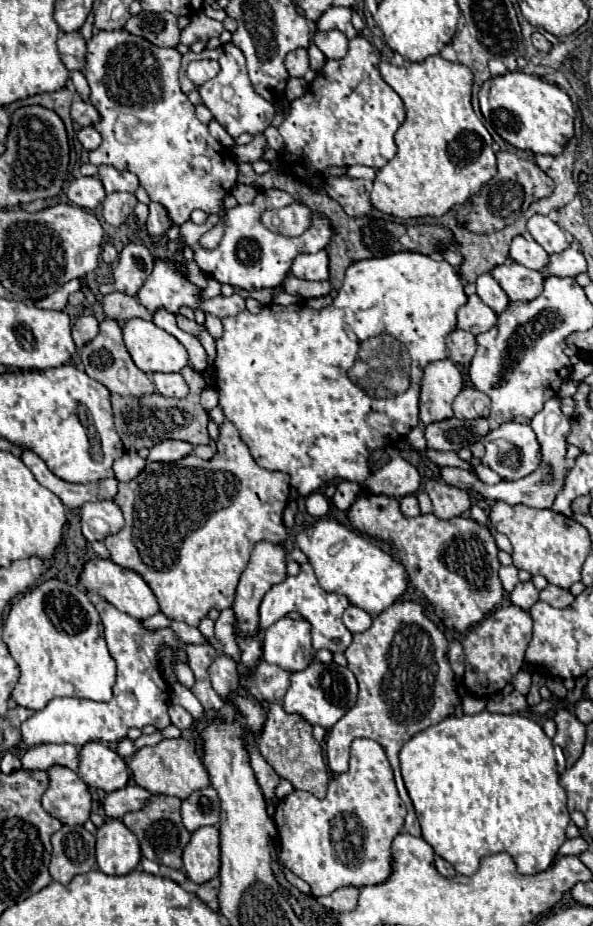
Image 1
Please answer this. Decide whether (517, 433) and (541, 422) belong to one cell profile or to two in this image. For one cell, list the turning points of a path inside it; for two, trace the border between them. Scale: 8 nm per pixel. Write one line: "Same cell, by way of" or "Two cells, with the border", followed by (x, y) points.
Two cells, with the border (501, 480), (514, 482), (518, 479), (523, 479), (530, 475), (530, 473), (533, 473), (540, 464), (540, 444), (529, 423)

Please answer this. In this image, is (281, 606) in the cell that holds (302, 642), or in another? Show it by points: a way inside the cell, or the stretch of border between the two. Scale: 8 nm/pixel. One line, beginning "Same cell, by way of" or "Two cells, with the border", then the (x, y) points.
Two cells, with the border (260, 635), (264, 634), (264, 631), (276, 623), (276, 621), (288, 616)

